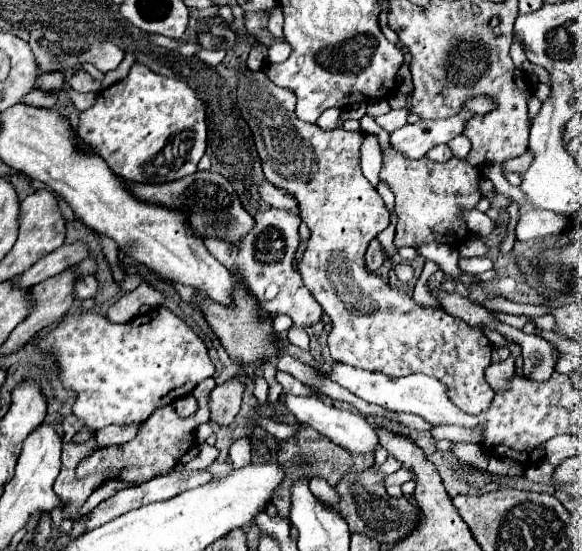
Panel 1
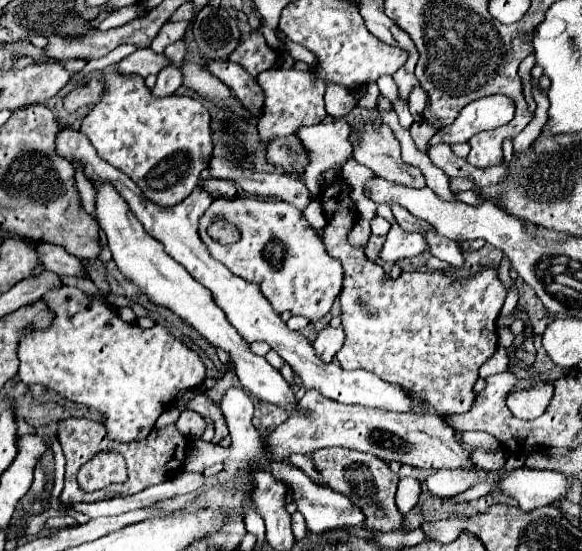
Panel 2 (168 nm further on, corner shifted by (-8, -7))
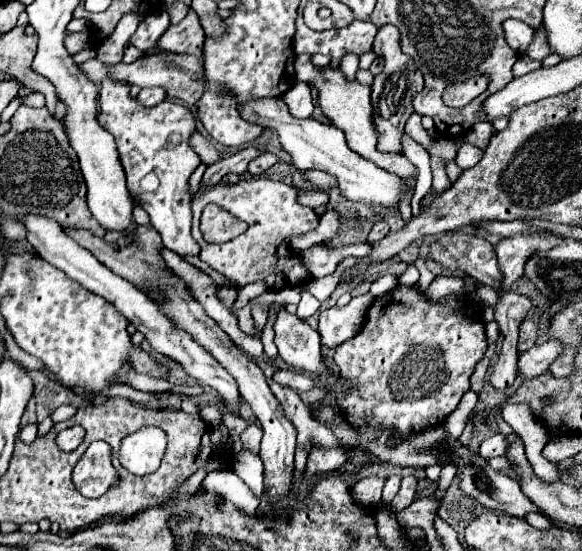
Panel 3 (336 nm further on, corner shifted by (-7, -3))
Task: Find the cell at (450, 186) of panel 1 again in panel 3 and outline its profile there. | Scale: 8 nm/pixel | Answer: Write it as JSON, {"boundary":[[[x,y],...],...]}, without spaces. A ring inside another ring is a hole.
{"boundary":[[[299,54],[295,58],[295,78],[307,84],[315,84],[319,90],[319,106],[323,110],[323,114],[333,122],[333,126],[341,128],[347,136],[347,144],[353,152],[357,152],[359,156],[365,156],[367,160],[371,160],[373,164],[387,168],[387,172],[393,172],[397,176],[403,178],[415,178],[417,176],[417,168],[403,156],[397,152],[381,152],[377,148],[377,140],[379,140],[379,132],[375,130],[375,122],[373,122],[373,106],[371,106],[371,88],[363,86],[359,82],[347,82],[341,76],[341,70],[319,70],[311,64],[311,54]]]}

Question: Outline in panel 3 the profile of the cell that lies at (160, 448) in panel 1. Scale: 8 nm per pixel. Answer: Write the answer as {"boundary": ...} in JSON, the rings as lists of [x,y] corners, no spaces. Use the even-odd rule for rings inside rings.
{"boundary":[[[93,442],[72,473],[75,488],[87,498],[99,498],[119,482],[119,474],[111,464],[111,446]]]}

